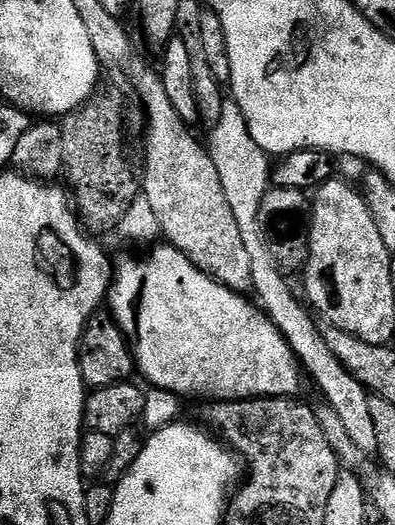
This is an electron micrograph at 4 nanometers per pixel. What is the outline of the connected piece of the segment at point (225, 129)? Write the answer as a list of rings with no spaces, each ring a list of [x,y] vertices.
[[[232,100],[225,102],[223,113],[213,127],[212,134],[211,144],[209,143],[212,162],[215,164],[216,171],[219,172],[219,180],[223,186],[223,192],[226,193],[227,204],[230,205],[231,212],[235,212],[239,232],[243,232],[243,244],[247,252],[253,255],[251,260],[253,290],[255,294],[258,294],[256,297],[259,299],[261,309],[279,327],[282,336],[292,346],[293,353],[296,354],[304,373],[308,377],[310,374],[314,384],[321,389],[321,394],[325,397],[322,399],[328,406],[335,408],[335,413],[339,415],[339,420],[343,420],[344,426],[347,427],[347,436],[351,436],[355,448],[366,455],[376,455],[379,440],[375,436],[375,420],[371,416],[369,391],[363,384],[359,384],[359,380],[355,380],[355,376],[351,376],[351,372],[347,372],[347,368],[343,368],[343,364],[339,364],[335,352],[327,348],[322,327],[320,325],[317,327],[318,319],[306,309],[299,294],[297,299],[296,292],[289,287],[290,279],[278,270],[261,233],[261,225],[257,223],[263,196],[271,188],[270,157],[255,144],[251,138],[250,129],[247,128],[242,109]]]

